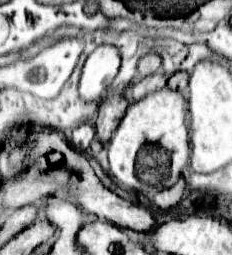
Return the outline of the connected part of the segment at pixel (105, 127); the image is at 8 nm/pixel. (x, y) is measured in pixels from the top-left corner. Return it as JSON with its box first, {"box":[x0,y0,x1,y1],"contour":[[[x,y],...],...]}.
{"box":[96,93,128,145],"contour":[[[110,93],[102,101],[100,111],[98,111],[98,119],[96,119],[96,135],[102,145],[106,145],[112,139],[120,119],[124,117],[126,107],[128,107],[128,99],[122,93]]]}

